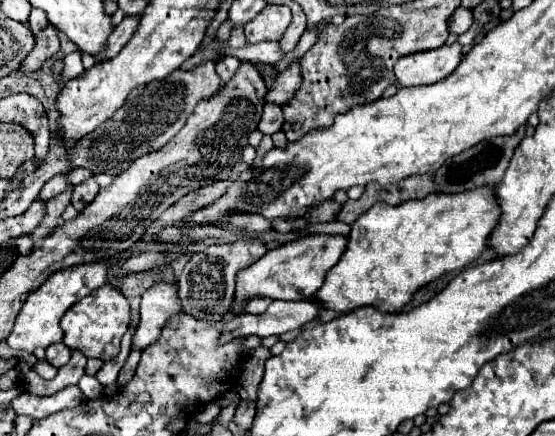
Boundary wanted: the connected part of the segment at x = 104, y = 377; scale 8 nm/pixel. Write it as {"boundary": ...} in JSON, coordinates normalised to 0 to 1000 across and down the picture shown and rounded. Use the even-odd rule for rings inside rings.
{"boundary":[[[234,745],[231,759],[223,764],[220,800],[216,800],[216,810],[209,814],[209,823],[191,828],[191,833],[184,837],[184,846],[173,856],[173,869],[177,869],[184,883],[202,883],[202,878],[209,878],[209,869],[213,869],[213,851],[220,846],[220,837],[223,837],[231,810],[234,810],[234,782],[238,782],[238,773],[241,773],[241,759],[245,759],[245,755]]]}

